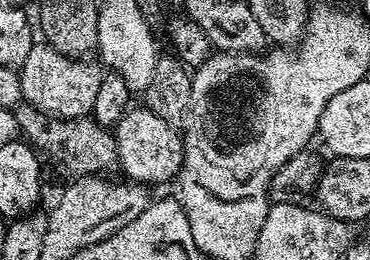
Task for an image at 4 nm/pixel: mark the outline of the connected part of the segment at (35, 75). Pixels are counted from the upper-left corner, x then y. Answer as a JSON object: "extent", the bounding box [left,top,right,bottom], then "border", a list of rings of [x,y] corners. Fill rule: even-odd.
{"extent":[19,42,103,119],"border":[[[47,42],[34,44],[23,54],[19,68],[23,100],[47,115],[61,119],[76,119],[89,116],[95,107],[96,95],[103,80],[103,68],[88,65],[85,60],[70,59],[60,54]]]}

